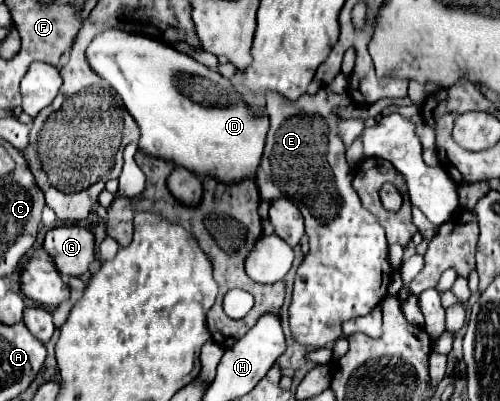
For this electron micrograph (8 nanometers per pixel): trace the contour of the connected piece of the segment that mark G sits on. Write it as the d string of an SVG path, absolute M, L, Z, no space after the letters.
M77 225L55 227L47 231L43 249L47 255L51 255L59 273L73 277L83 275L95 259L93 233Z

